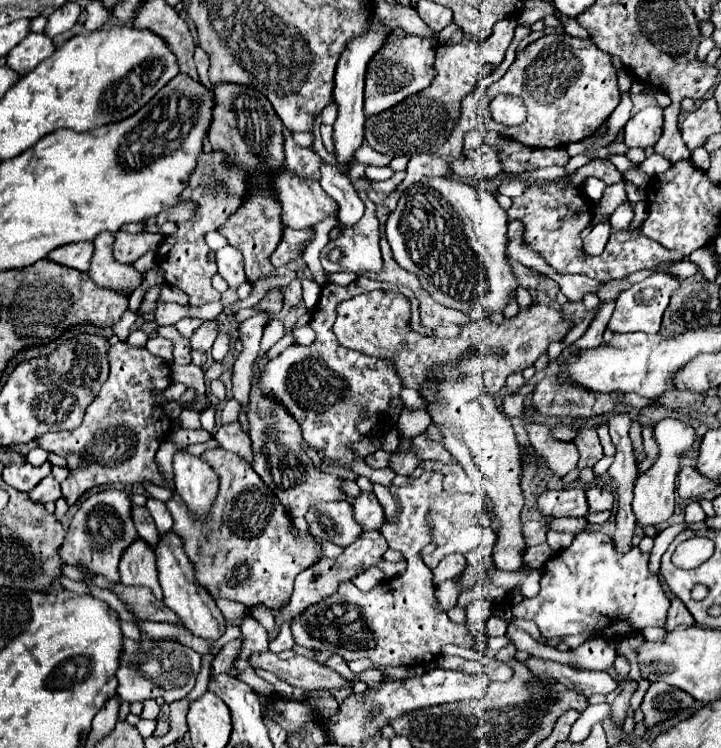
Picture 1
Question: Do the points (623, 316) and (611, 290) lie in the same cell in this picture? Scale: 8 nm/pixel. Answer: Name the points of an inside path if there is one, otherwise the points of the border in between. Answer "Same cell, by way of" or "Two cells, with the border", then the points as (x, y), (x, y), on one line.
Two cells, with the border (615, 302), (619, 298), (619, 294), (629, 290), (633, 284), (643, 282), (645, 278), (649, 278), (656, 271), (666, 270)

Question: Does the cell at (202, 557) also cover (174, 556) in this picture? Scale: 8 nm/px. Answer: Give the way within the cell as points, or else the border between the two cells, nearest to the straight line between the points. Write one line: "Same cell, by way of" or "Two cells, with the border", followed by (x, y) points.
Two cells, with the border (172, 529), (183, 539), (184, 551), (193, 561), (193, 564), (195, 564), (197, 582), (204, 586), (205, 590), (212, 597), (216, 598)

